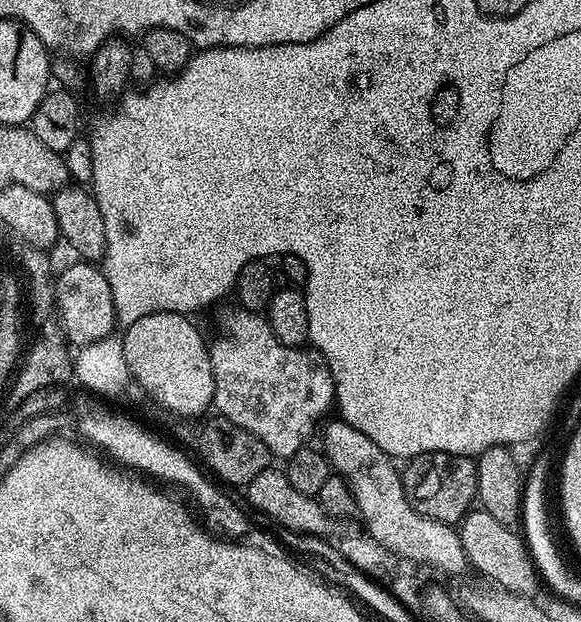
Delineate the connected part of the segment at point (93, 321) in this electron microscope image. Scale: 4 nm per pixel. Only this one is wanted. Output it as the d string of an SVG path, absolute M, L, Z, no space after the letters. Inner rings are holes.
M92 262L75 263L61 272L59 269L55 277L54 312L69 344L83 346L113 335L115 328L112 327L117 327L118 321L110 284L106 282L103 271Z

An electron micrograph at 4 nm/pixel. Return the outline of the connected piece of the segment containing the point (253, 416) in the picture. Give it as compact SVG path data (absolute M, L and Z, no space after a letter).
M242 307L228 308L220 316L220 324L224 327L224 336L211 341L212 369L214 370L215 411L223 419L234 422L234 426L242 426L250 434L262 438L269 452L276 458L292 456L299 448L305 447L312 435L317 435L328 407L333 407L336 398L334 378L328 369L321 352L311 346L291 348L286 346L272 333L272 327L263 315L247 312Z

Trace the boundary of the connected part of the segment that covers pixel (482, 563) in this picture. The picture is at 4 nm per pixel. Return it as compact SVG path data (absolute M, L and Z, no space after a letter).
M481 508L469 511L460 522L458 531L469 565L484 574L485 579L519 596L533 597L539 591L539 573L523 537L517 531L502 526L496 518Z

